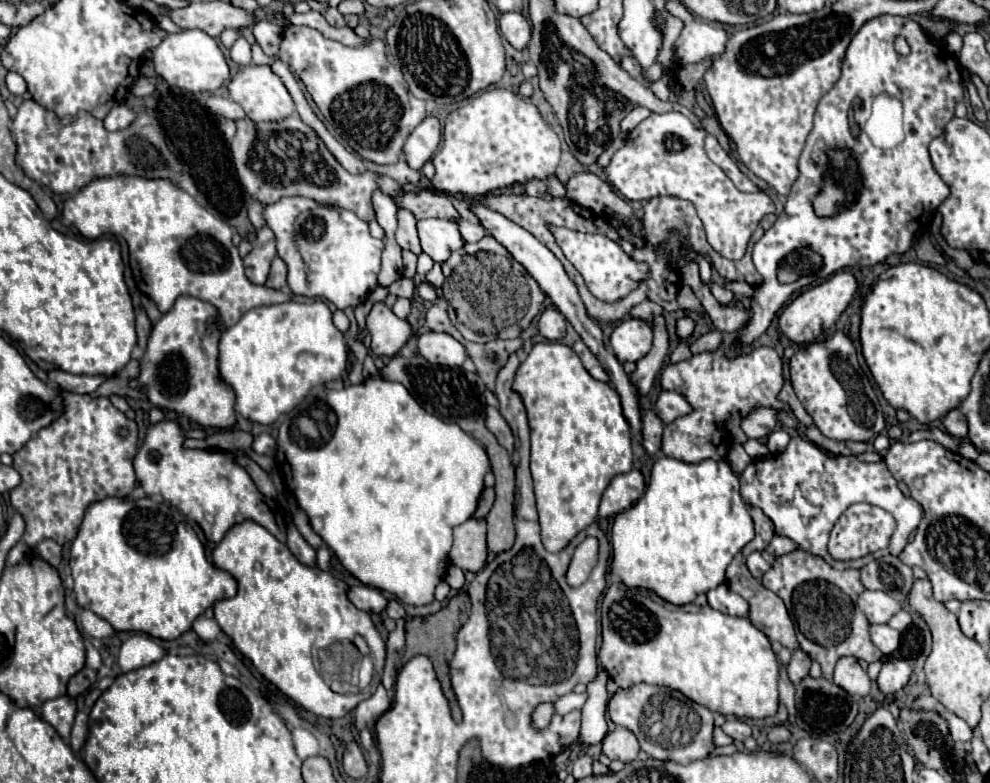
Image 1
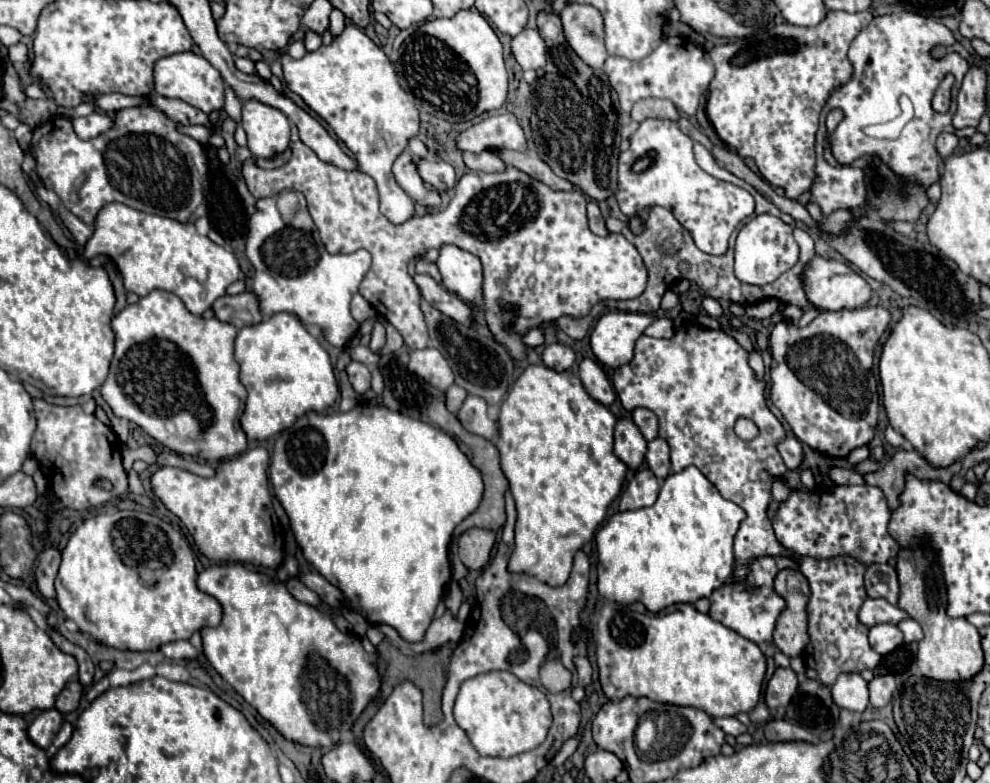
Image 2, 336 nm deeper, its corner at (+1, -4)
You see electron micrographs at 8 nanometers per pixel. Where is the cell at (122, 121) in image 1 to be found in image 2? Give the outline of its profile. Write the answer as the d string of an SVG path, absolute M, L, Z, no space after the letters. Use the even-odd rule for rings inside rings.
M93 112L91 116L85 118L75 118L73 120L73 128L77 132L77 136L81 136L83 140L89 140L93 136L99 136L103 132L107 132L113 126L113 118L105 112Z

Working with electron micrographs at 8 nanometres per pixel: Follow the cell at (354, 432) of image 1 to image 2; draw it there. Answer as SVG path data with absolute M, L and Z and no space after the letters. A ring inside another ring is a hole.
M359 402L349 412L331 412L329 414L329 412L313 412L311 410L293 424L293 432L291 432L291 428L287 428L275 440L275 450L273 450L271 466L269 466L269 478L273 484L275 496L279 498L279 502L283 504L283 508L291 520L295 540L301 546L303 556L315 566L315 570L321 576L325 576L331 584L337 584L337 588L341 588L345 598L349 598L349 604L353 610L357 610L359 614L369 614L369 616L365 616L369 622L389 624L405 640L419 642L435 614L439 600L443 598L447 582L451 580L451 566L449 566L449 558L447 558L451 534L453 534L455 526L479 506L481 496L483 496L481 472L461 452L459 444L449 434L441 432L439 428L433 428L427 422L413 420L413 418L409 418L401 412L393 412L385 406L371 406L369 402Z

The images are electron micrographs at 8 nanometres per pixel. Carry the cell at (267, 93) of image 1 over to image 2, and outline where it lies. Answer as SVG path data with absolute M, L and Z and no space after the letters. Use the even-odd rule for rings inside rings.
M245 100L241 126L247 132L247 146L257 158L271 158L289 146L289 118L259 100Z

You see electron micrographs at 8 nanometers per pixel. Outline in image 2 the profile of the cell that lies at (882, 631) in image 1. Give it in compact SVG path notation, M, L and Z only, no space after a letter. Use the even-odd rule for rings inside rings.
M877 624L869 628L869 644L879 654L889 654L903 644L901 630L893 624Z

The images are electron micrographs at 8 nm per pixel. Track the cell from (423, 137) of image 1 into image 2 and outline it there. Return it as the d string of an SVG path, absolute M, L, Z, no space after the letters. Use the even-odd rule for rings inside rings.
M403 152L397 160L395 160L395 164L393 164L393 174L395 174L395 180L397 180L397 184L401 184L401 188L405 188L405 192L413 198L413 200L417 200L417 202L421 202L421 204L425 204L425 206L439 206L439 194L437 192L429 192L427 188L425 188L425 184L423 184L423 180L421 180L421 176L419 176L419 172L417 172L417 168L415 168L415 158L409 154L409 152Z

